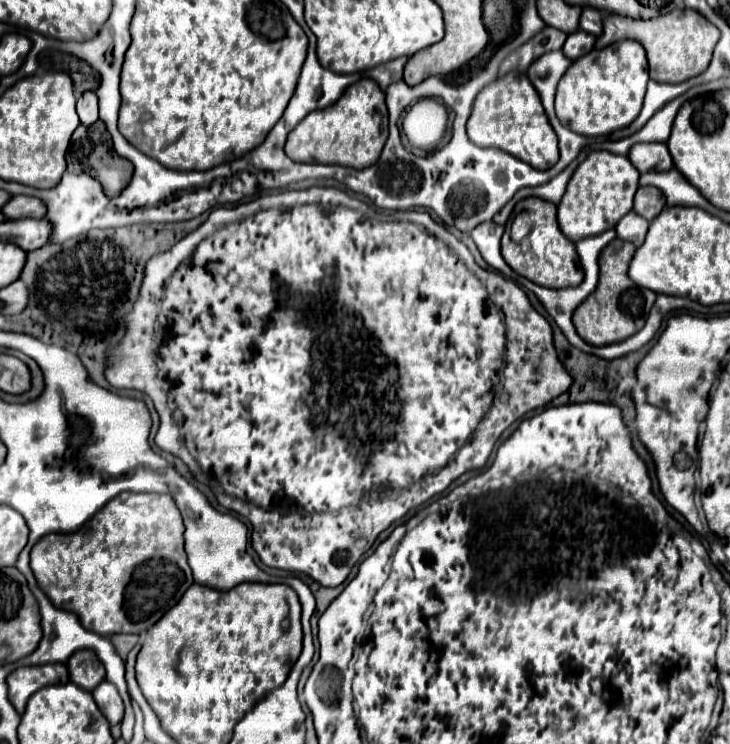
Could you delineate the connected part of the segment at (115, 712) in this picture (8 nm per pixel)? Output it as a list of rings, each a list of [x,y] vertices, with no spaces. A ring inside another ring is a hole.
[[[103,681],[93,691],[93,699],[95,699],[97,707],[101,709],[101,713],[105,715],[105,719],[109,721],[109,725],[121,723],[121,719],[123,719],[123,701],[121,701],[115,685],[111,685],[109,681]]]

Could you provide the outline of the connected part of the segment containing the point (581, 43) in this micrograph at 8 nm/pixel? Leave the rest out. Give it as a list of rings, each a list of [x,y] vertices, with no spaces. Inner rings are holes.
[[[575,31],[575,33],[569,33],[567,35],[567,41],[563,45],[563,53],[565,57],[569,57],[571,61],[583,57],[585,53],[589,53],[593,49],[593,43],[595,43],[595,37],[585,33],[585,31]]]

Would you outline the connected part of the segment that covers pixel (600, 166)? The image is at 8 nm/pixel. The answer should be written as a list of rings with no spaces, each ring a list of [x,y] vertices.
[[[593,151],[573,173],[567,191],[559,203],[557,219],[559,227],[577,243],[585,237],[599,235],[607,229],[613,229],[623,215],[633,209],[633,195],[639,187],[639,171],[631,165],[625,155],[613,155],[609,151]]]

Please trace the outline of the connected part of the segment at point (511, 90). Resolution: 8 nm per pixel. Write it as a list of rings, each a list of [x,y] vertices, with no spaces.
[[[511,71],[481,89],[467,121],[467,135],[477,147],[495,147],[507,151],[541,171],[553,167],[559,161],[557,135],[549,125],[539,93],[525,73]]]

